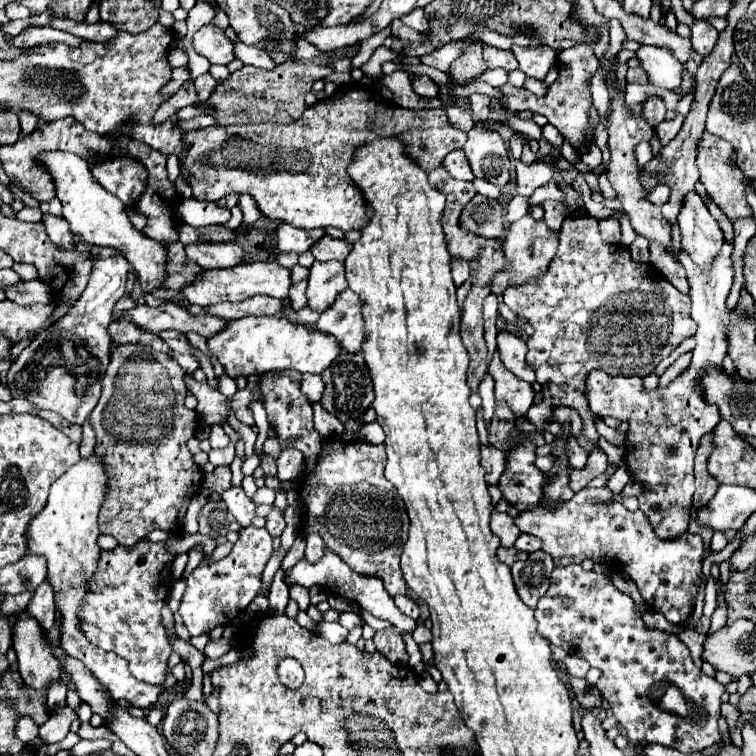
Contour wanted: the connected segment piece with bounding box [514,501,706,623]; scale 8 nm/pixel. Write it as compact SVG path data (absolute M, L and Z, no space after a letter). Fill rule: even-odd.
M568 501L556 509L538 507L538 511L524 511L514 521L522 533L542 541L542 549L554 557L558 567L592 559L612 565L618 573L628 573L644 601L670 623L684 623L692 615L698 589L706 583L702 575L706 549L700 535L686 531L678 539L658 539L650 523L646 523L646 515L640 509L628 511L620 501L582 505Z

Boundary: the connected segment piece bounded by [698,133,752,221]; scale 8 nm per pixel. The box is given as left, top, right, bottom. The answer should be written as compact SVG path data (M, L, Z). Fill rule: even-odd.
M710 133L702 135L702 143L698 143L698 171L700 171L700 183L706 187L712 201L726 213L728 219L740 219L746 215L752 215L750 205L746 203L746 175L740 169L734 169L728 165L728 157L732 153L732 145L724 139L718 139Z

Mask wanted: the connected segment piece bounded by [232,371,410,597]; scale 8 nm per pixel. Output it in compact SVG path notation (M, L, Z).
M298 371L264 373L258 385L238 389L232 407L250 407L254 403L254 389L260 391L260 403L268 413L280 443L290 443L304 455L304 471L298 479L298 493L306 505L304 535L318 533L324 545L330 547L344 563L350 563L360 575L378 575L390 595L408 595L400 569L400 555L406 543L408 515L394 485L384 479L386 445L372 445L366 441L344 443L340 439L326 439L314 429L312 403L300 393Z

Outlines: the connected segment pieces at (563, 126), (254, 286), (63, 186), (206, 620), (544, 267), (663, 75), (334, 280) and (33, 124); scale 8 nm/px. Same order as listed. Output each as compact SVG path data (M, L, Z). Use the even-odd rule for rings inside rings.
M580 45L570 47L566 51L560 51L558 55L558 79L550 85L548 93L538 99L530 91L514 87L506 83L504 87L498 87L500 91L500 103L508 111L531 111L533 113L542 113L550 125L554 125L560 135L572 145L574 151L580 151L582 143L586 141L586 133L590 129L590 107L592 107L592 93L590 93L590 77L596 73L596 57L590 51L590 47Z
M244 263L234 269L204 269L196 275L196 281L180 289L182 297L194 305L212 305L220 301L244 301L252 295L268 295L276 299L286 299L290 287L290 271L278 267L276 263Z
M48 151L46 155L38 155L38 165L50 173L56 187L56 197L62 203L64 219L70 223L70 233L74 237L80 237L86 243L98 245L98 247L114 247L124 253L124 257L132 263L136 269L142 291L150 293L154 287L160 287L164 279L164 261L166 261L166 249L162 243L146 237L144 233L136 231L130 223L124 205L118 197L108 193L90 173L90 167L86 161L82 161L74 153L64 151Z
M246 527L240 529L240 537L228 557L218 563L202 561L194 569L194 573L186 579L186 593L178 609L190 637L210 633L216 625L230 623L236 615L242 613L242 609L248 607L248 603L256 597L260 589L260 575L272 553L272 535L268 533L268 529Z
M524 215L522 219L514 221L508 229L506 239L502 239L502 253L506 257L506 267L502 267L502 271L494 271L490 291L494 295L502 295L506 287L522 285L528 283L530 279L540 279L548 271L550 261L556 255L556 247L558 235L552 235L542 221L534 221L530 215Z
M640 45L636 51L636 59L640 61L640 67L648 71L650 85L658 89L678 89L682 83L682 71L684 63L678 63L666 47L654 47L654 45Z
M314 261L310 267L310 277L308 277L308 305L316 311L326 311L336 295L348 287L346 277L344 277L344 263L342 261Z
M20 111L18 117L20 117L20 135L30 135L38 127L38 119L34 119L32 113L28 115L26 111Z

